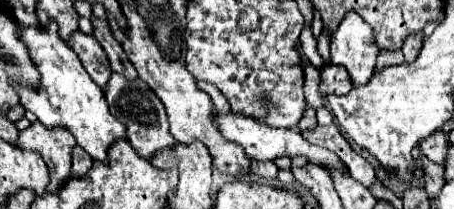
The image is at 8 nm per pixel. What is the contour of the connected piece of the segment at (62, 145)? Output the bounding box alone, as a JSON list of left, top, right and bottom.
[16,121,76,193]

